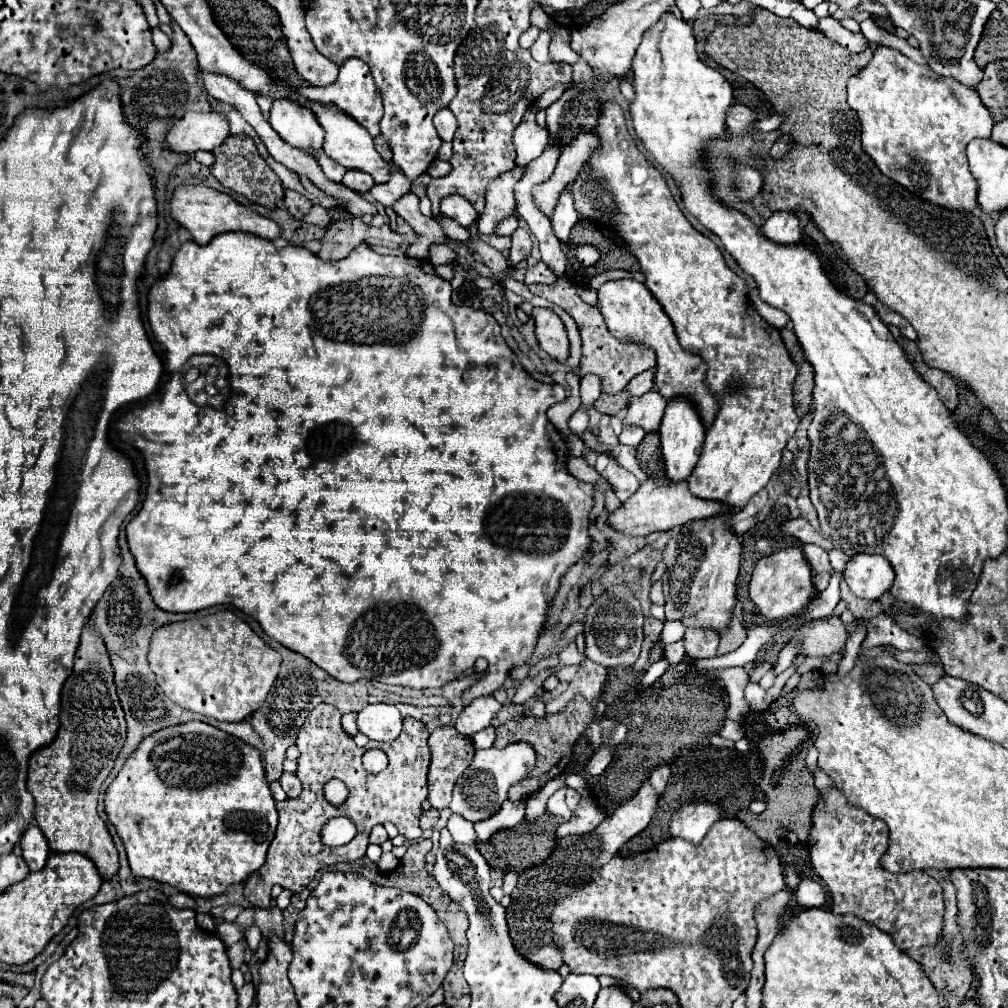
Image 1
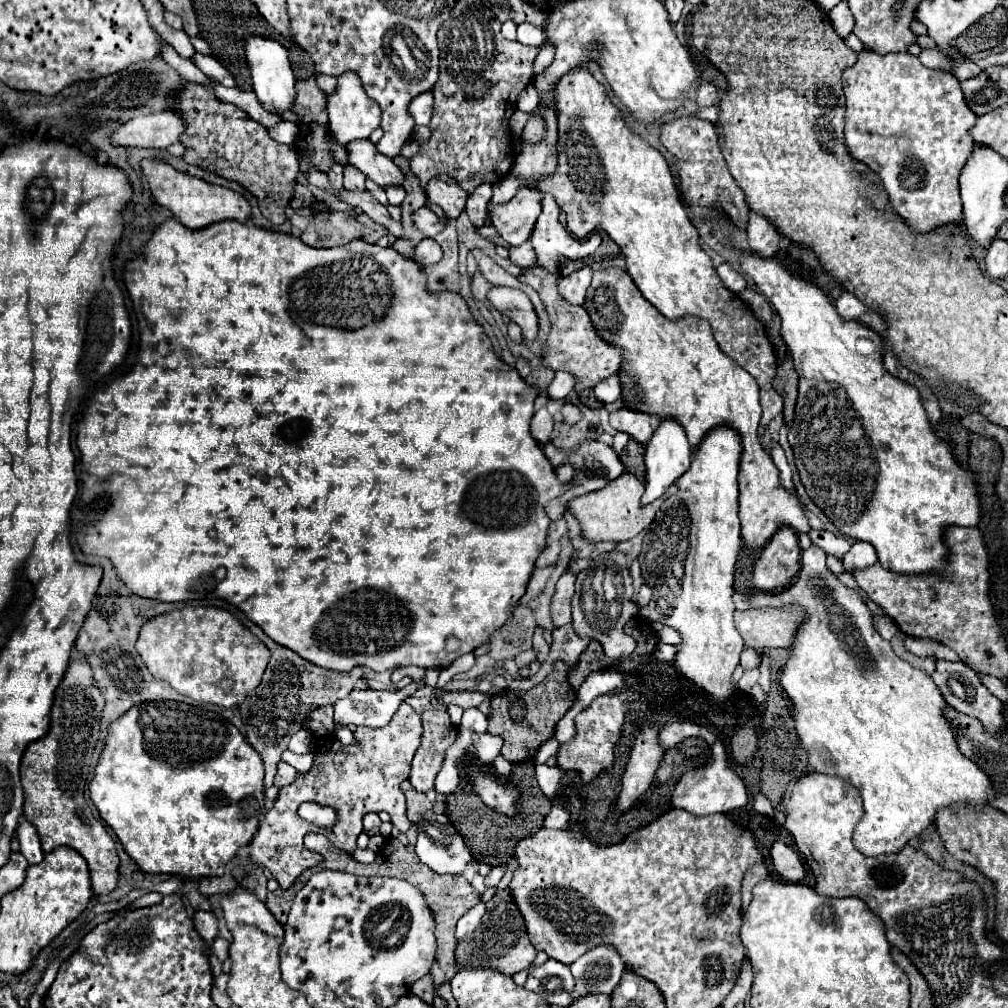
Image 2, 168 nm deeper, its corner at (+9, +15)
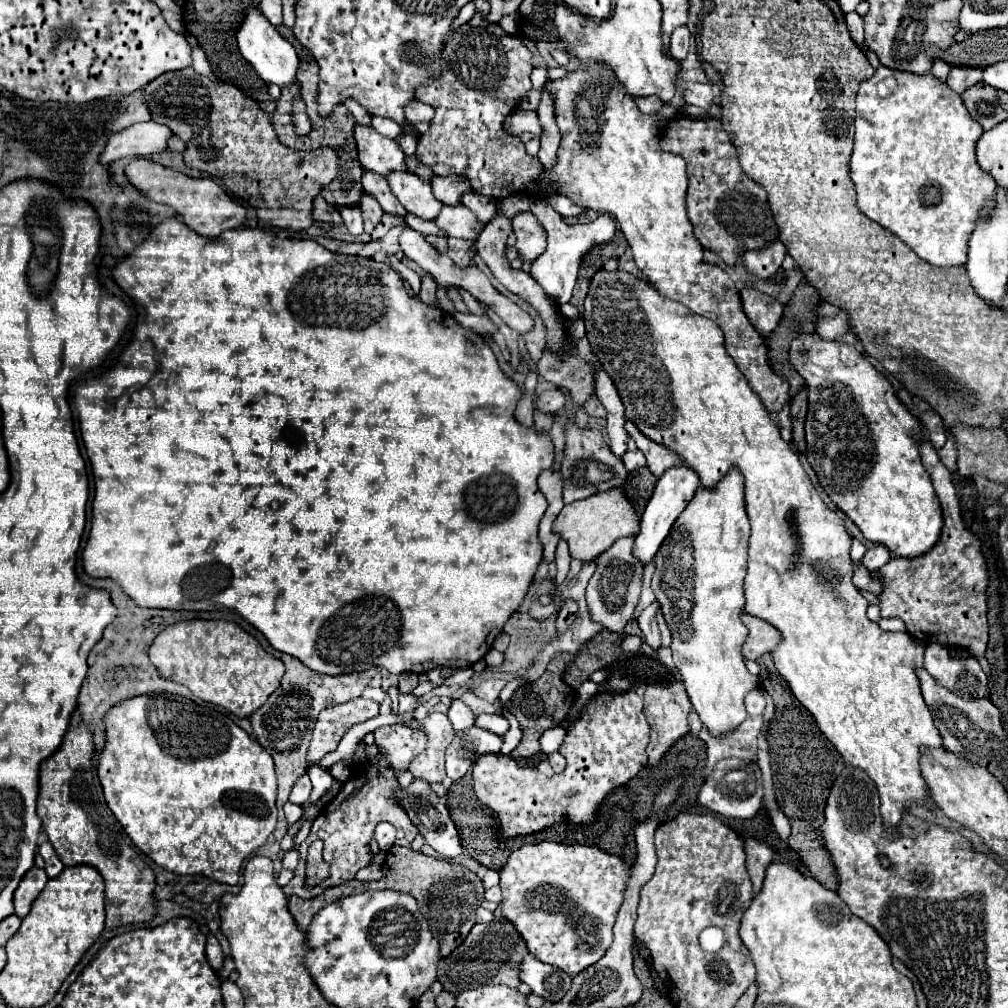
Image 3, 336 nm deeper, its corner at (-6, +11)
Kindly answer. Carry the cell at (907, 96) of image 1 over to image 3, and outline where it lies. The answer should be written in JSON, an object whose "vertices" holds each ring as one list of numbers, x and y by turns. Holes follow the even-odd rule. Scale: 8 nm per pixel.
{"vertices":[[880,65,870,79,860,83,854,127,850,171,858,193,858,207,872,221,898,235,924,261,938,267,964,265,968,239,984,201,994,195,996,181,976,161,974,147,984,129,972,119,962,97,932,73,916,75]]}

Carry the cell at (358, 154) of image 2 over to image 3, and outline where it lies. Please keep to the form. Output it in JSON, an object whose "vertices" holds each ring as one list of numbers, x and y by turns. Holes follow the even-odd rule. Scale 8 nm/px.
{"vertices":[[390,171,386,179,392,193,406,207,406,211,428,221,438,217,442,203,434,197,430,183,426,183,424,179,410,171]]}

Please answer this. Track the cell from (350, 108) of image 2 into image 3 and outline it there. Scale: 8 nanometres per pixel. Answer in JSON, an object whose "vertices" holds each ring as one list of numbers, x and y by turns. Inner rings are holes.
{"vertices":[[356,123,354,139,356,139,356,147,358,147,358,159,364,169,380,173,384,177,394,169,398,169,398,171,406,169,404,153,396,145,396,141,380,135,374,127]]}

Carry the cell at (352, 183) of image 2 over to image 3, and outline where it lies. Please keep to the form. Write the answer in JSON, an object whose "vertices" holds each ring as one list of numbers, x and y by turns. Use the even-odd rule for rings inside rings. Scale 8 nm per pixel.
{"vertices":[[362,193,362,197,360,197,360,209,362,209,362,215,364,215,364,231,372,233,372,229,376,227,376,223,380,221,384,211,382,211,380,203,370,193]]}

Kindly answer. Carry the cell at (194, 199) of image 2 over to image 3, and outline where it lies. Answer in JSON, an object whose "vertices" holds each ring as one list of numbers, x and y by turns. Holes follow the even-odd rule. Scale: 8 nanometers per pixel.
{"vertices":[[150,159,132,161,126,167,126,175,134,187,146,193,148,199,170,205,172,209,176,209,176,213,182,217,182,221,188,227,192,227,198,235,204,235,208,239,214,239,228,229,238,229,246,221,246,207,240,205,238,201,232,201,226,193,216,193,220,189,214,189,214,187,220,187,220,185,216,185,212,179,192,179,180,171,168,169]]}

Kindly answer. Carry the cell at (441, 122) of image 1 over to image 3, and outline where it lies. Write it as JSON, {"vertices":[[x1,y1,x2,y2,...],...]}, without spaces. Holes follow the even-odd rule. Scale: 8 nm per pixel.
{"vertices":[[410,101,408,103,408,109,406,109,406,117,408,117,408,123,416,125,416,123,430,123,432,117,434,117,434,107,428,105,428,103,422,103,422,101]]}

